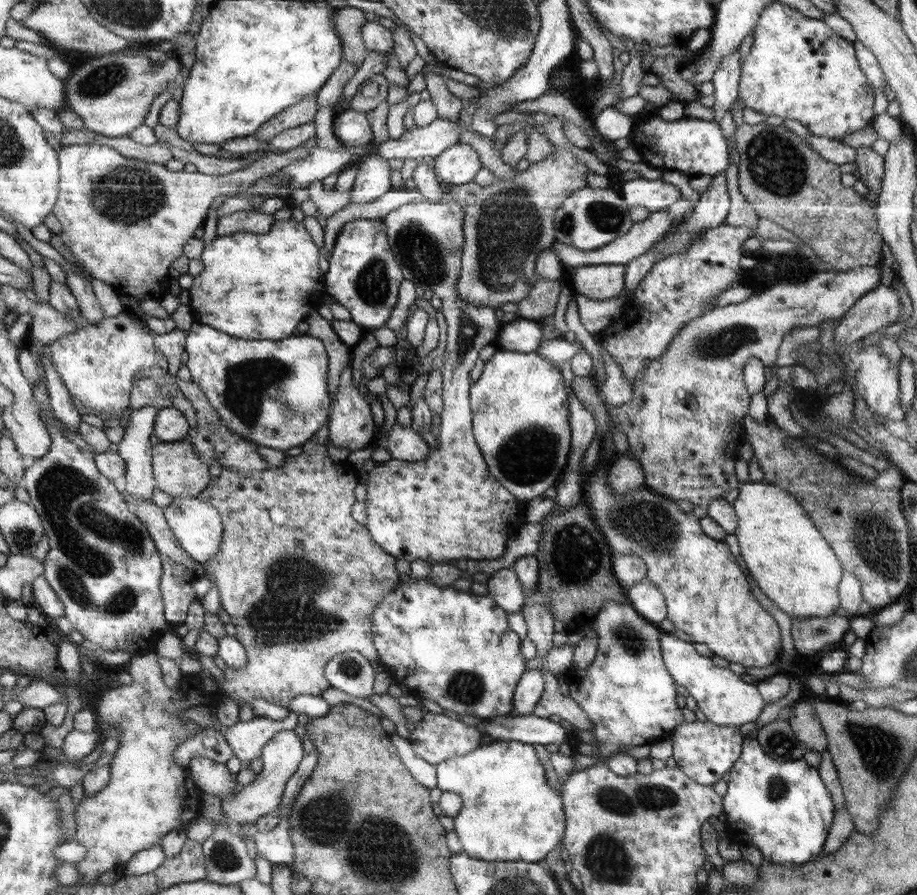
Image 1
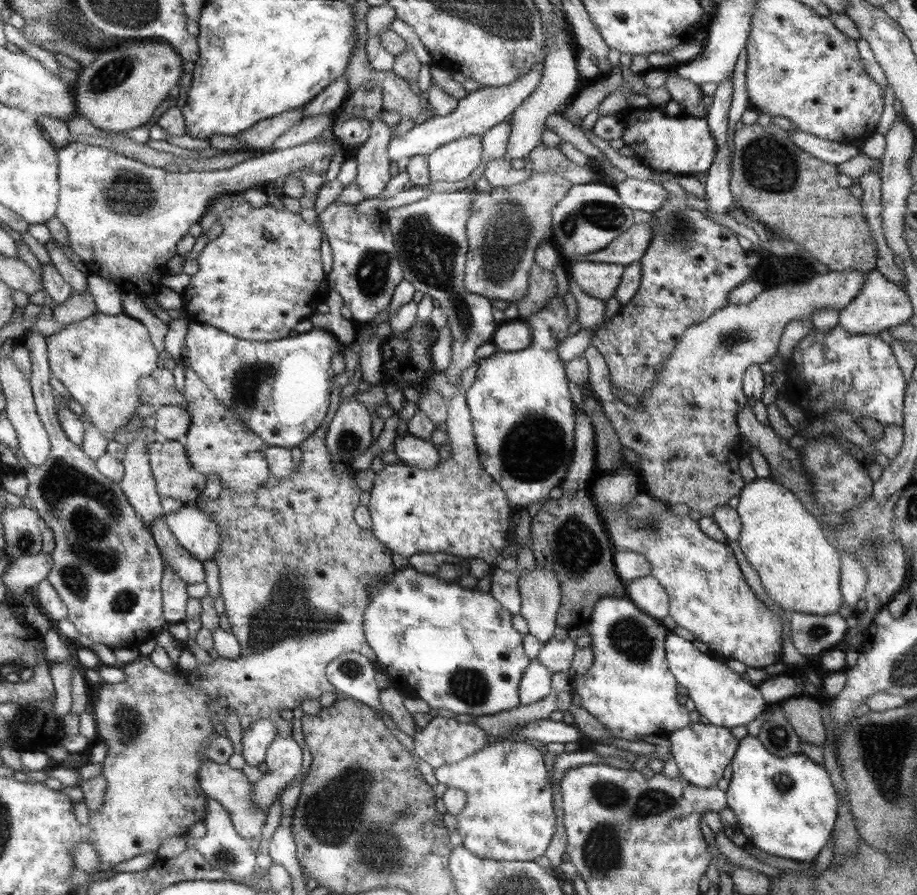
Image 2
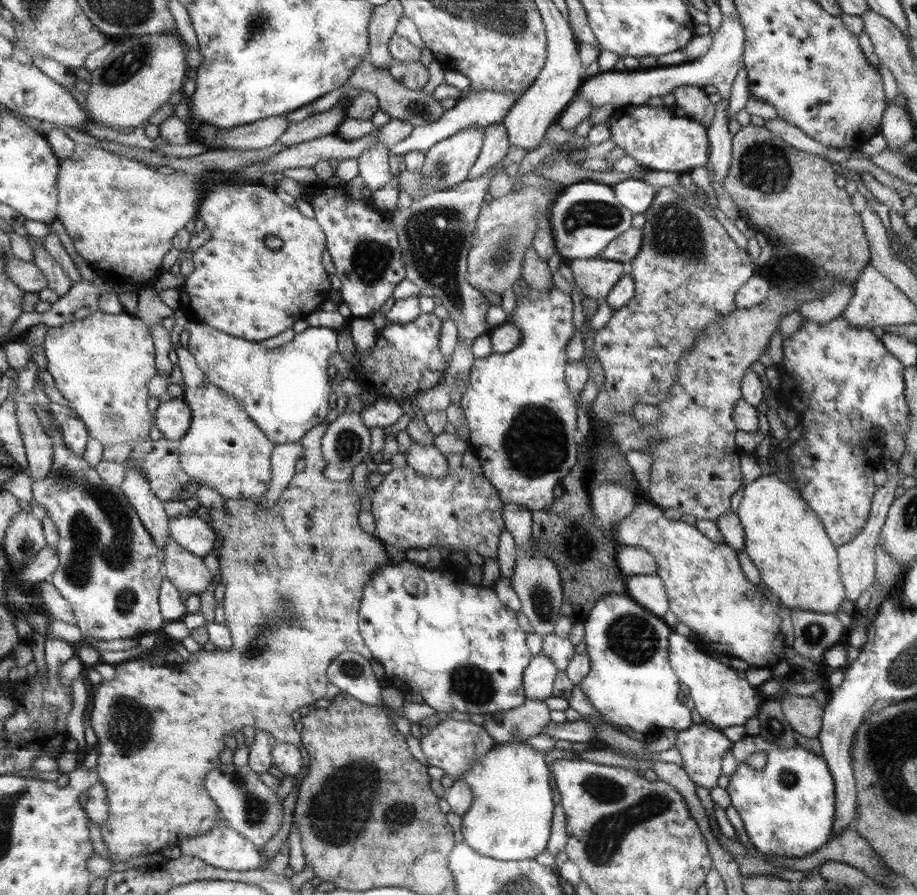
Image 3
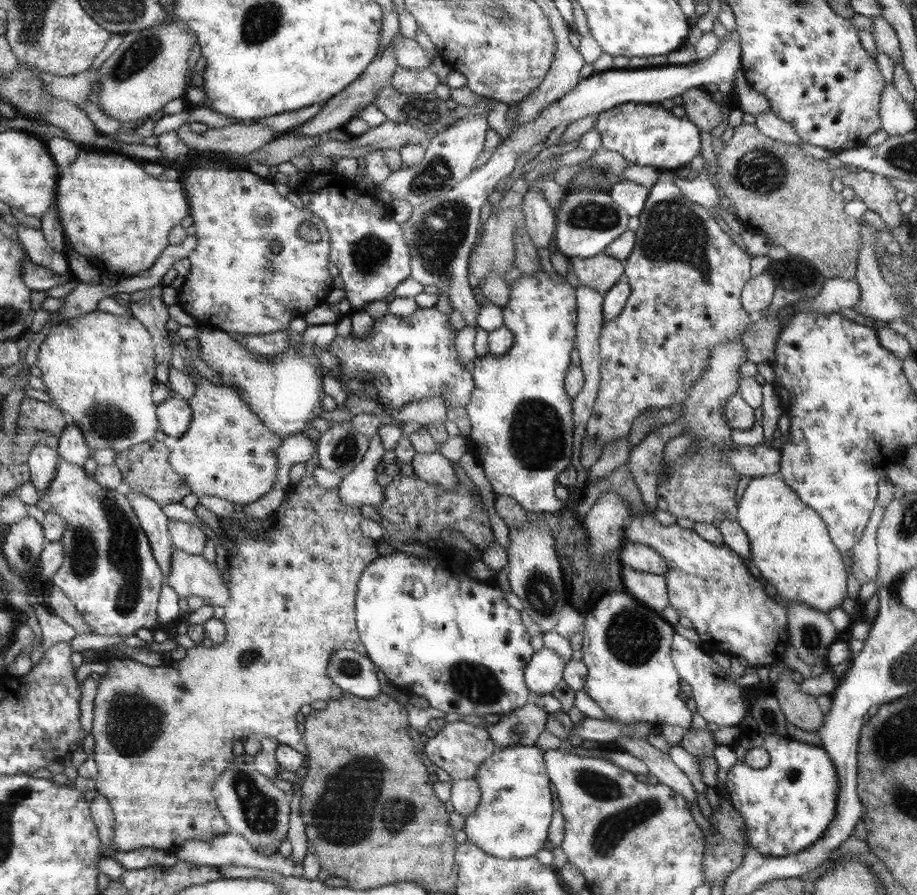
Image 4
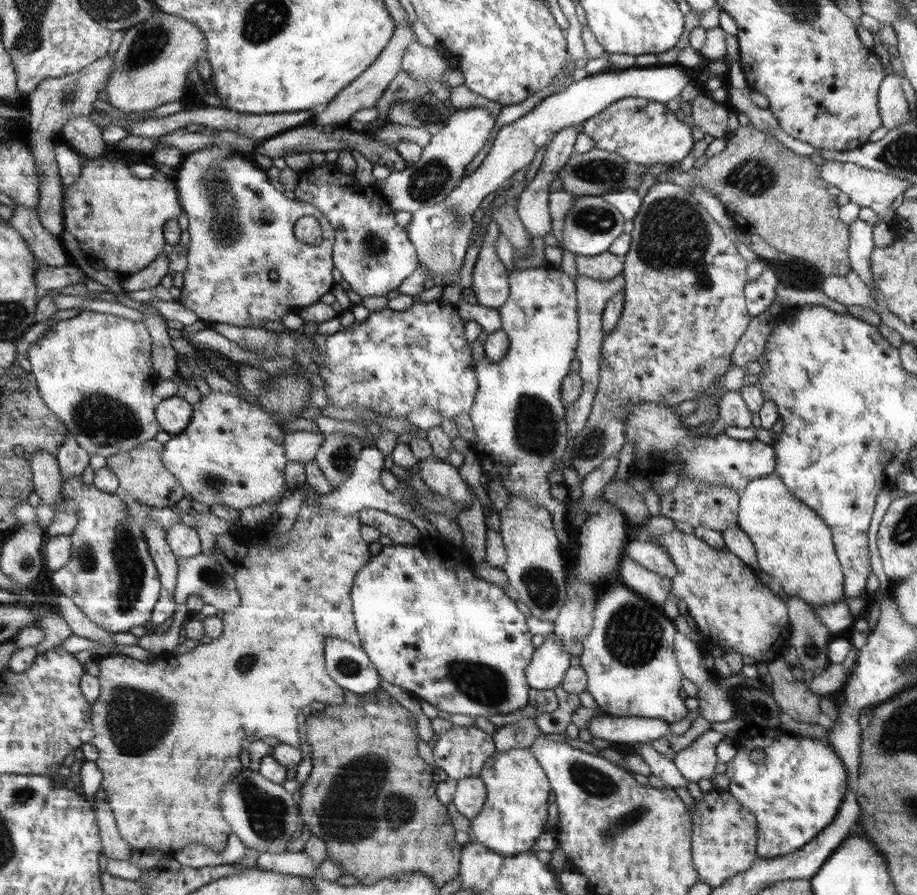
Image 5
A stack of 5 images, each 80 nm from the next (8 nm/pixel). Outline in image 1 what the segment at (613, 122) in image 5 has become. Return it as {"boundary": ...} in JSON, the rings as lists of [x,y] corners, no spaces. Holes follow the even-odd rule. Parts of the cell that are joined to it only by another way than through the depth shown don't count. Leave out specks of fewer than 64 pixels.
{"boundary":[[[656,113],[645,115],[643,117],[633,116],[636,118],[634,130],[631,132],[633,145],[638,151],[642,152],[643,162],[649,166],[663,171],[677,170],[689,176],[724,173],[728,166],[728,145],[726,138],[722,135],[720,126],[716,123],[706,122],[698,118],[685,118],[678,121],[664,120],[664,117],[659,117]]]}

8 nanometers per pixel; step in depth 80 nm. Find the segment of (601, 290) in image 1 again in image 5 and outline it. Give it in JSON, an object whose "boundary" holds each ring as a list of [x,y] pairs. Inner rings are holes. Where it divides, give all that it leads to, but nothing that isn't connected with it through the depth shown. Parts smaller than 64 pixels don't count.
{"boundary":[[[606,252],[597,256],[576,255],[577,272],[590,278],[607,281],[618,276],[624,268],[625,256]]]}

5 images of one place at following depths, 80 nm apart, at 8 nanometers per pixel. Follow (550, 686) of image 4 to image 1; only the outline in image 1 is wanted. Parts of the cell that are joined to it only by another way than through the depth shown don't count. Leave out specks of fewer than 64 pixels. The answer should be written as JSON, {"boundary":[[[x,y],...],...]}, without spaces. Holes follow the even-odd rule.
{"boundary":[[[530,668],[519,680],[515,691],[513,714],[530,715],[545,691],[545,678],[540,669]]]}

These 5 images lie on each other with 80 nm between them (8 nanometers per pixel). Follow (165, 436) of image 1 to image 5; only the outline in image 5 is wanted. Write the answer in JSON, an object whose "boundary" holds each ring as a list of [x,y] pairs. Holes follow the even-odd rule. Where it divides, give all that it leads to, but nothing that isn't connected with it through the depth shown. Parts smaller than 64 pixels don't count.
{"boundary":[[[168,397],[160,401],[155,416],[163,425],[164,432],[170,435],[180,434],[194,418],[194,408],[183,397]]]}

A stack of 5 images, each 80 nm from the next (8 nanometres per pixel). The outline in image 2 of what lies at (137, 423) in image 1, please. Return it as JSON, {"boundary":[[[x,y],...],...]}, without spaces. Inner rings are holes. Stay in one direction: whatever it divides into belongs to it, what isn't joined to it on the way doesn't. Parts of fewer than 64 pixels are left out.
{"boundary":[[[138,433],[130,435],[122,465],[125,469],[119,488],[126,494],[127,500],[134,506],[135,512],[150,526],[156,517],[164,517],[160,505],[155,479],[146,453],[144,437]]]}

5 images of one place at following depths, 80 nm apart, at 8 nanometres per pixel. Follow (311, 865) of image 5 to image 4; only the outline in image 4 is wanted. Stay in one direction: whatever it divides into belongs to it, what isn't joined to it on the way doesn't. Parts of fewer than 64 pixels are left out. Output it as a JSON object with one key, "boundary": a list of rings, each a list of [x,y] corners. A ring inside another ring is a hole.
{"boundary":[[[225,832],[212,838],[212,840],[187,840],[174,852],[177,854],[177,860],[185,860],[196,866],[245,866],[258,870],[273,870],[286,877],[301,877],[304,874],[302,863],[295,861],[292,856],[286,858],[281,853],[276,852],[270,856],[262,854],[260,851],[254,850],[252,845],[240,835]]]}

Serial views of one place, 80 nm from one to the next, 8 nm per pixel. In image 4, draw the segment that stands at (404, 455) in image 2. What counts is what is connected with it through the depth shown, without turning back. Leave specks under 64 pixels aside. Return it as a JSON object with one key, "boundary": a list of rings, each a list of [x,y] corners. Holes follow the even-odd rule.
{"boundary":[[[437,450],[429,454],[414,454],[411,465],[422,481],[429,482],[439,489],[456,489],[459,484],[452,462]]]}

